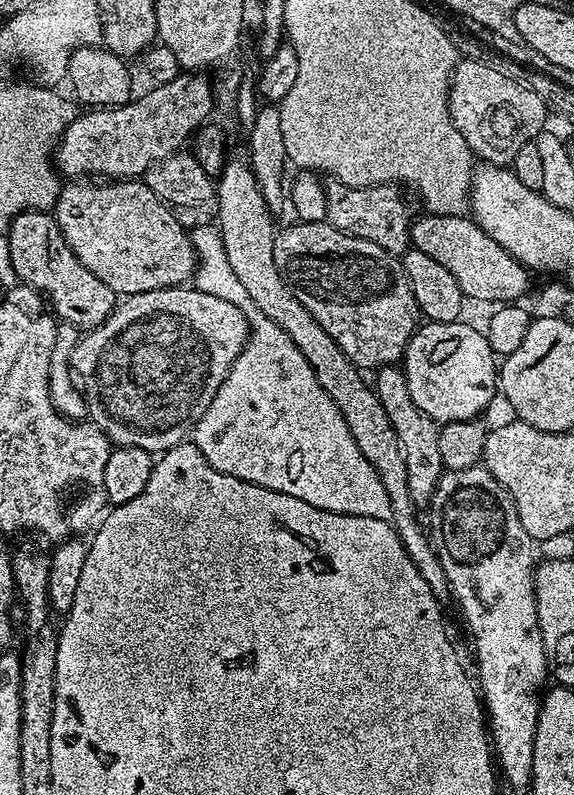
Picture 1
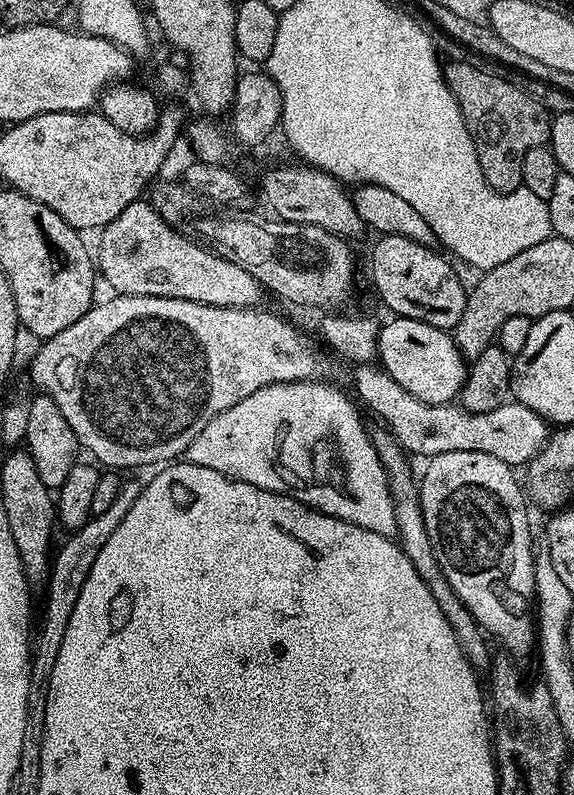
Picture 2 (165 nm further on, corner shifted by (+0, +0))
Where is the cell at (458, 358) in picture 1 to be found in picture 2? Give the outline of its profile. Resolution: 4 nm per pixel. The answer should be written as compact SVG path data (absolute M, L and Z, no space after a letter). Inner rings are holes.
M405 316L392 318L380 329L376 347L379 363L384 371L414 398L427 404L450 404L464 389L466 361L458 350L451 331L435 328L426 322L411 320Z

